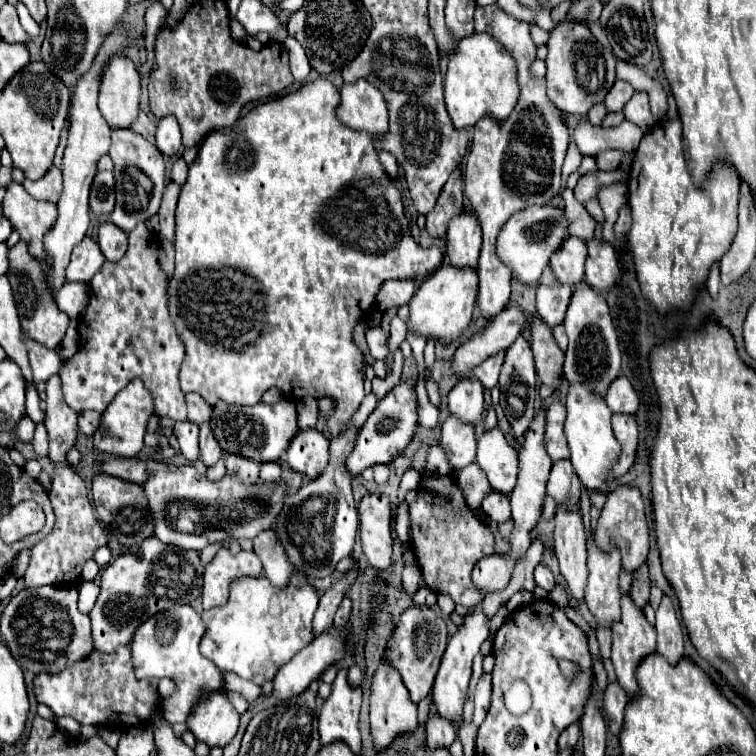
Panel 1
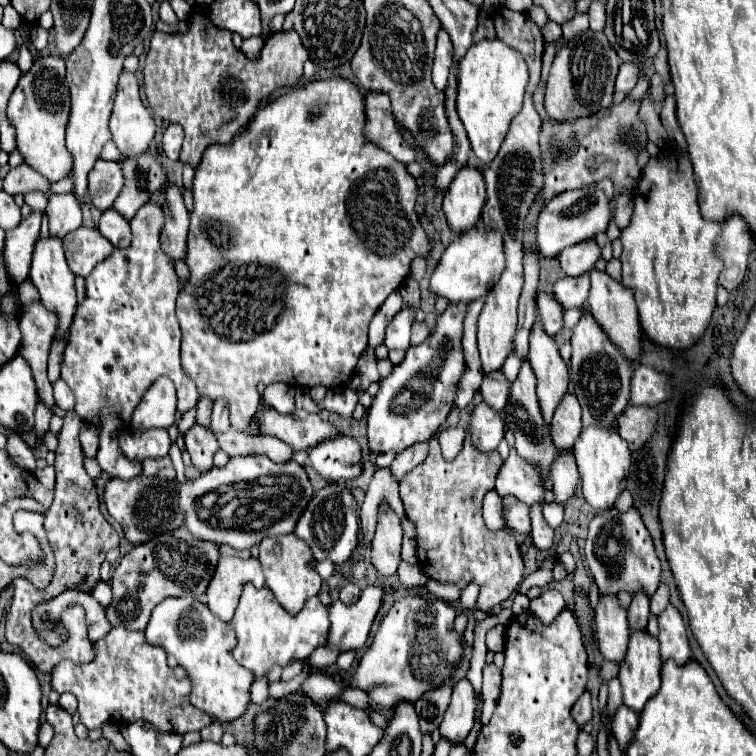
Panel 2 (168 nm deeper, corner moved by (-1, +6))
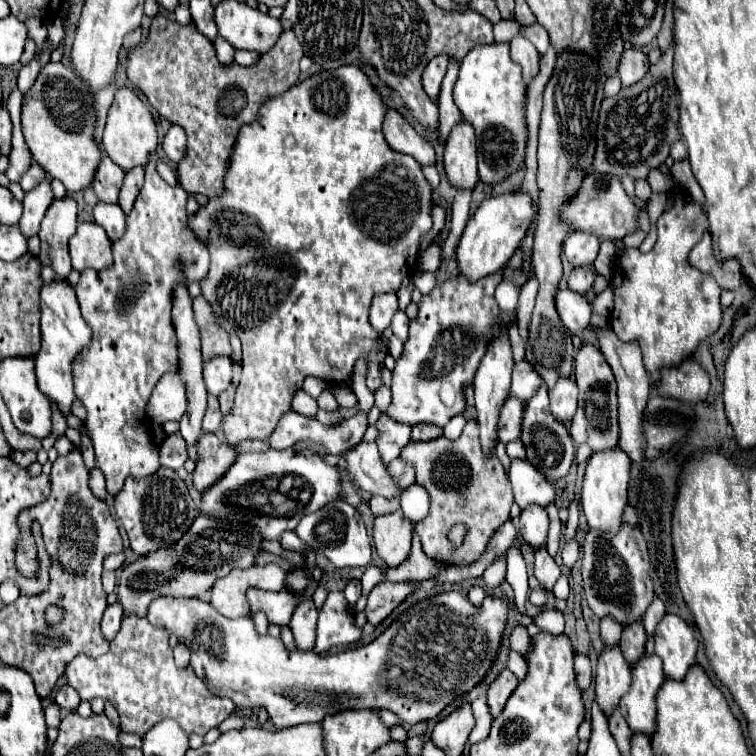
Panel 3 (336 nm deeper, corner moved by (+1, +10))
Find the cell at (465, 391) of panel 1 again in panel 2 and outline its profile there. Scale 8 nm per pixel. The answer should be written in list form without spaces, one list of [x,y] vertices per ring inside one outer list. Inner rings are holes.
[[[491,372],[483,376],[483,384],[479,388],[479,394],[483,398],[483,402],[487,406],[491,406],[493,410],[503,410],[507,396],[509,396],[509,384],[505,382],[501,372]]]

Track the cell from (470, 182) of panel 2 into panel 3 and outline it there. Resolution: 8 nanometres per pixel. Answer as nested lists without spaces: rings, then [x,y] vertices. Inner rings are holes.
[[[461,120],[445,140],[445,172],[455,188],[473,190],[479,180],[475,134],[467,120]]]

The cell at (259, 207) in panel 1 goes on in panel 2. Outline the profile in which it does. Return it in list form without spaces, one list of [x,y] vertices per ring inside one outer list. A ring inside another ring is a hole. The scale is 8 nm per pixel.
[[[343,78],[331,80],[313,80],[301,88],[295,88],[273,102],[261,106],[247,130],[243,128],[233,136],[229,144],[213,144],[205,150],[203,160],[193,178],[193,210],[191,210],[191,226],[187,236],[187,256],[185,264],[189,266],[189,280],[183,284],[177,296],[177,318],[183,330],[181,344],[181,366],[183,372],[195,382],[201,396],[211,400],[225,400],[231,426],[237,430],[245,430],[251,422],[251,416],[259,408],[259,392],[257,384],[273,384],[287,382],[293,386],[341,386],[341,380],[349,380],[355,372],[359,356],[367,348],[367,326],[377,312],[377,308],[385,302],[385,298],[401,286],[405,276],[409,274],[409,264],[413,258],[429,252],[429,240],[425,230],[421,228],[417,214],[413,210],[417,198],[417,184],[411,174],[407,174],[405,164],[397,162],[385,150],[367,142],[361,132],[363,118],[363,92]],[[213,222],[219,226],[229,226],[229,246],[221,250],[215,246],[211,238]]]

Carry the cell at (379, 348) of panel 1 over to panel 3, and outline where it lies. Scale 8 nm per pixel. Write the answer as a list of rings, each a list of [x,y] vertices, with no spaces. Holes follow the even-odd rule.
[[[397,310],[393,320],[391,320],[391,328],[393,328],[393,334],[399,336],[401,340],[407,340],[407,330],[409,330],[409,318],[403,310]]]

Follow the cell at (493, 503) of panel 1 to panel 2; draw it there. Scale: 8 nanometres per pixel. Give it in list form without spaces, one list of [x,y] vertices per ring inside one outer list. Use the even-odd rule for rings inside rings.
[[[513,496],[503,498],[503,518],[505,518],[505,528],[511,530],[513,534],[529,534],[531,532],[529,506],[521,504],[521,500],[517,500]]]

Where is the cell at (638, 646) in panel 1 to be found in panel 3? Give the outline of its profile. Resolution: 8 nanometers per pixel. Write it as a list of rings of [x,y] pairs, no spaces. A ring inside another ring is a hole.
[[[655,654],[643,656],[633,666],[631,692],[627,692],[625,700],[621,700],[621,706],[619,706],[623,718],[627,720],[627,724],[633,732],[653,736],[655,724],[657,724],[655,696],[663,682],[665,682],[665,672]]]

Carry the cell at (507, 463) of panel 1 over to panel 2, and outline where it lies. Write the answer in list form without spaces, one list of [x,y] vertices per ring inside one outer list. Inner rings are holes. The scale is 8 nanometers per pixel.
[[[511,450],[509,458],[503,462],[497,474],[495,490],[499,492],[499,496],[515,496],[527,506],[543,502],[545,498],[537,468],[521,458],[515,450]]]

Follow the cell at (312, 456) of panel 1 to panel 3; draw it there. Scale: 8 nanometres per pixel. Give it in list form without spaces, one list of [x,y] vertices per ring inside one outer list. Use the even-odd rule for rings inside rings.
[[[361,442],[343,456],[347,460],[347,474],[357,480],[363,490],[375,496],[385,496],[389,500],[401,496],[401,488],[391,478],[387,466],[379,458],[375,444]]]

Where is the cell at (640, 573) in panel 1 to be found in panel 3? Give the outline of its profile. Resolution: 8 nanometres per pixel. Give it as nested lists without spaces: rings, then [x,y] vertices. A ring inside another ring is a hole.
[[[641,622],[633,624],[633,628],[623,630],[619,648],[629,666],[637,664],[637,660],[641,660],[641,656],[645,654],[645,642],[647,642],[647,636],[645,636],[645,628]]]

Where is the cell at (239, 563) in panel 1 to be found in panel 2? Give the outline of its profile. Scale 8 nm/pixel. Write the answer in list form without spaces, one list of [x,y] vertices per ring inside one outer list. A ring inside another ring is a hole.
[[[221,558],[217,562],[215,574],[207,588],[207,604],[209,610],[215,612],[217,618],[229,622],[235,614],[241,590],[245,582],[253,582],[257,588],[265,586],[265,576],[259,558]]]

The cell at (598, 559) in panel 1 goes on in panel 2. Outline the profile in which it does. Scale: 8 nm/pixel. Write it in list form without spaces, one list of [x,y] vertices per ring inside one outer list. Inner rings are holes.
[[[601,594],[595,612],[595,640],[599,654],[605,660],[621,662],[629,632],[627,610],[619,604],[619,598],[615,594]]]

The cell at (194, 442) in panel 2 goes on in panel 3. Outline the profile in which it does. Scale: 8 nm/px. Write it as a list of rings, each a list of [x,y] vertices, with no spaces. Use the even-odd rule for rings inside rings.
[[[203,434],[203,440],[197,444],[197,452],[199,460],[193,472],[193,484],[197,492],[203,494],[225,476],[237,456],[221,434]]]

